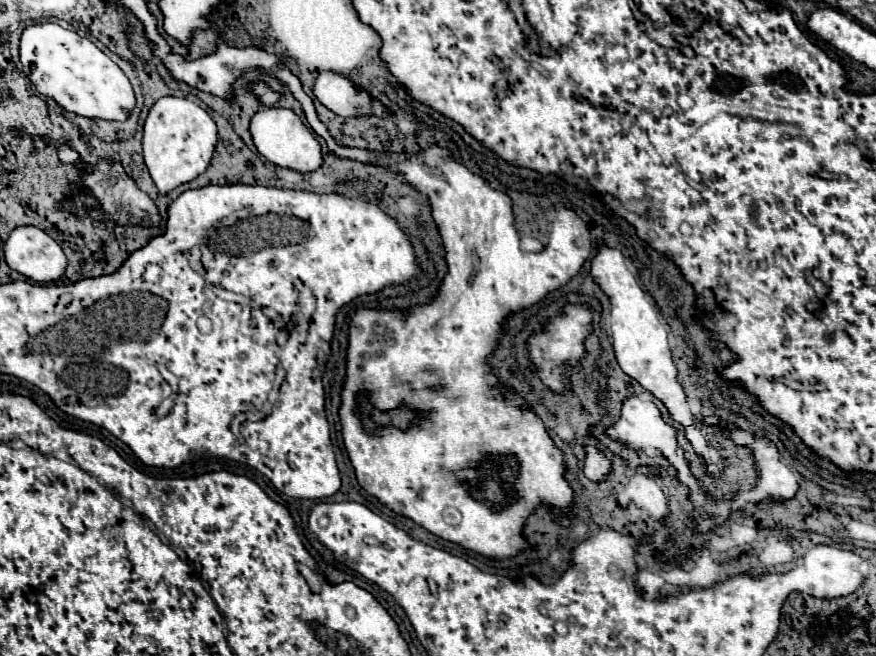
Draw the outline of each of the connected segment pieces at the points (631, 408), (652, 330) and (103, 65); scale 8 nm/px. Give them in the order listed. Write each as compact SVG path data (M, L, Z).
M652 394L632 396L632 398L624 400L622 414L620 414L620 418L612 426L608 426L608 434L612 438L624 442L632 450L660 450L662 454L682 454L686 458L686 454L678 446L676 428L662 418L662 412L654 404L654 396Z
M602 246L600 252L596 254L596 258L592 260L592 276L602 286L602 290L610 296L610 302L612 302L612 312L610 312L612 342L614 342L614 352L616 352L616 360L618 360L620 368L628 376L638 380L646 390L650 390L658 400L662 400L664 406L668 408L670 416L678 424L686 426L686 438L692 442L694 450L700 456L704 456L708 470L714 472L714 466L710 462L710 448L708 448L702 432L696 428L696 418L690 412L690 406L686 402L682 386L678 384L678 368L672 360L672 350L670 350L670 344L668 344L668 332L662 326L656 308L646 298L646 294L638 286L636 278L628 270L624 254L616 248L612 250L612 248Z
M58 24L28 26L20 40L20 62L26 76L44 96L54 98L62 108L88 118L126 120L136 100L126 74L90 40Z

